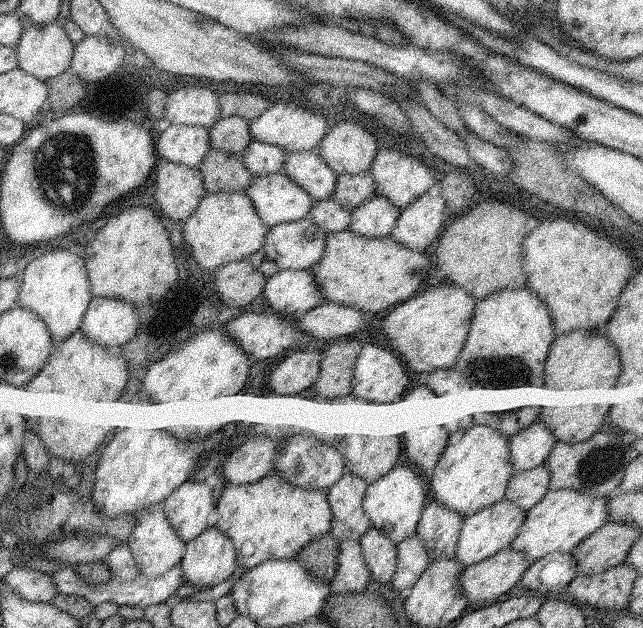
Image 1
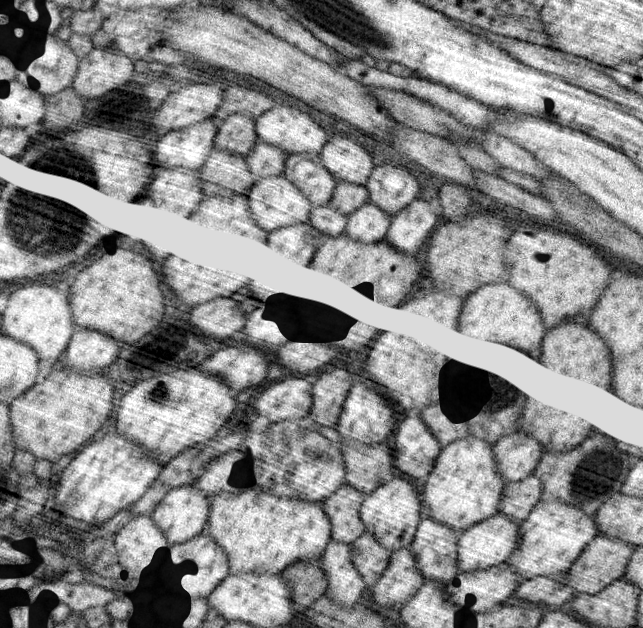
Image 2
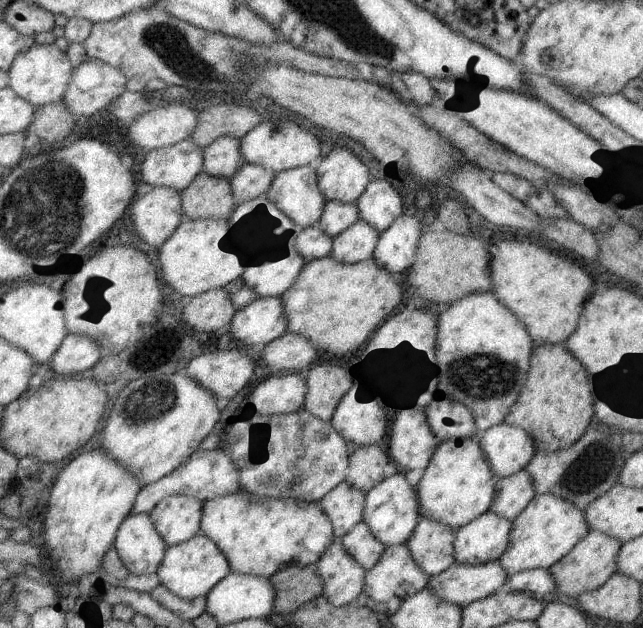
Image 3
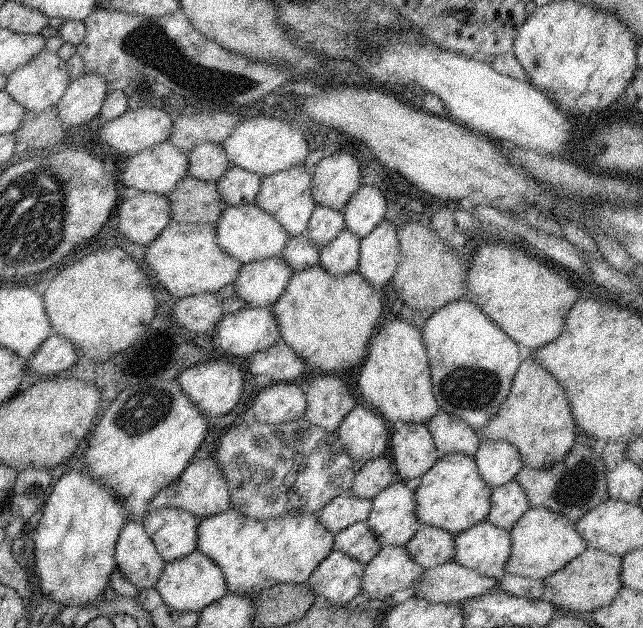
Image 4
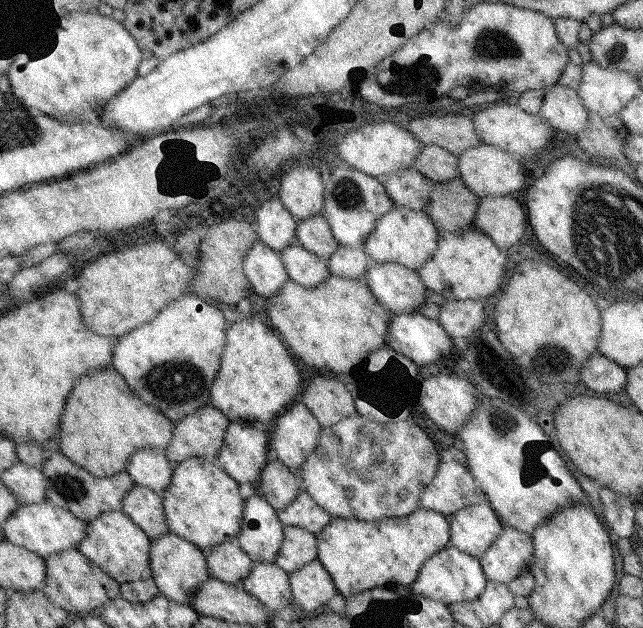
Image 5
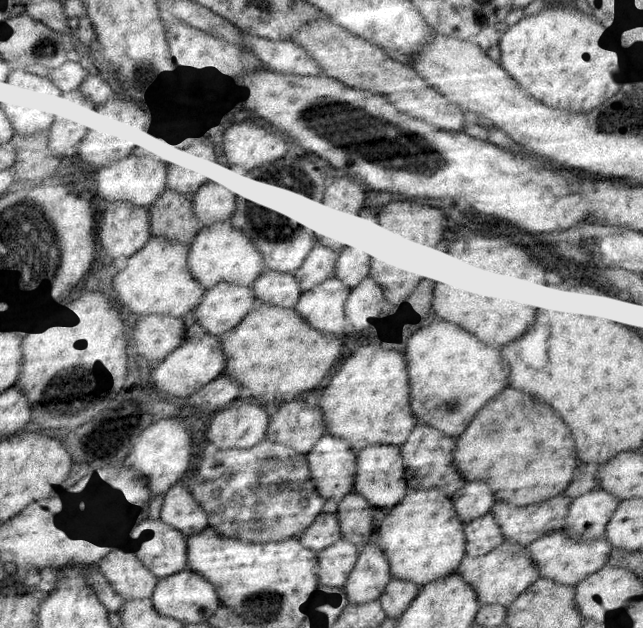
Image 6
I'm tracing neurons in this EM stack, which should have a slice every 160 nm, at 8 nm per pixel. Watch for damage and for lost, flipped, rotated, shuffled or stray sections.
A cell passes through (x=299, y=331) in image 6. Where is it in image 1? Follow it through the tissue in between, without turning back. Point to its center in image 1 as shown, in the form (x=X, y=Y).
(x=367, y=275)

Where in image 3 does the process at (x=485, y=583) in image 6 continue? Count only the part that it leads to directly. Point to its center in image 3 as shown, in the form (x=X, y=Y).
(x=549, y=528)

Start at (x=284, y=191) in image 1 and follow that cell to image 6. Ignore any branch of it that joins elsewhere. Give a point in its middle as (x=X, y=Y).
(x=220, y=253)

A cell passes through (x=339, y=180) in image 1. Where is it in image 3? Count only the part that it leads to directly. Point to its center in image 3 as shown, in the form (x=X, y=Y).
(x=336, y=217)

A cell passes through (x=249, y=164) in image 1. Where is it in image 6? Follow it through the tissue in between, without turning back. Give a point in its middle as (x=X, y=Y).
(x=214, y=203)

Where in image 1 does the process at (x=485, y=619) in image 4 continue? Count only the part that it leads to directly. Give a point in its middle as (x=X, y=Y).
(x=487, y=621)

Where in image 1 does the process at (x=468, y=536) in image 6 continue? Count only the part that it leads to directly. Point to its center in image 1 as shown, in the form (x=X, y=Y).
(x=527, y=488)

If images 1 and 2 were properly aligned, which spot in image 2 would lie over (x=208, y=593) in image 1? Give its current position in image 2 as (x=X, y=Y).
(x=201, y=591)

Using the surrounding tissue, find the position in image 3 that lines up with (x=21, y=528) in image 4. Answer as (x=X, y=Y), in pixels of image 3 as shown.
(x=19, y=527)

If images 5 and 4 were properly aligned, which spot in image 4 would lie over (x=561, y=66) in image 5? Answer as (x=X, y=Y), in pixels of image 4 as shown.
(x=81, y=68)

